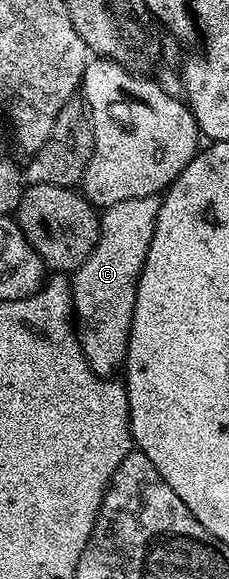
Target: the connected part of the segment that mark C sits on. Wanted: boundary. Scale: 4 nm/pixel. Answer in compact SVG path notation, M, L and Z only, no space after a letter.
M156 194L136 196L136 200L120 200L120 204L105 207L98 224L98 243L92 248L88 260L73 271L70 294L74 297L82 351L92 372L100 378L109 379L113 375L110 373L126 361L138 281L156 232L161 207L161 197Z

